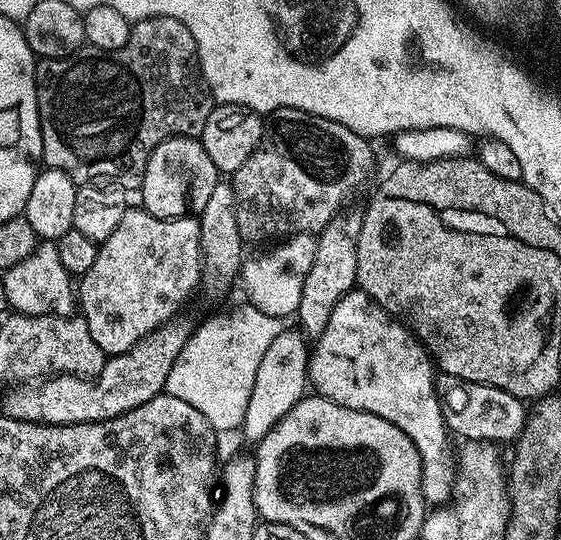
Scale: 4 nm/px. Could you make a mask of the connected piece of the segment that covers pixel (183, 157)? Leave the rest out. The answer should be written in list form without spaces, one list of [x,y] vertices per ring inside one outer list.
[[[167,137],[149,155],[143,172],[141,194],[142,208],[155,217],[173,219],[197,215],[204,207],[213,187],[221,180],[218,167],[209,159],[202,140],[194,137]]]

